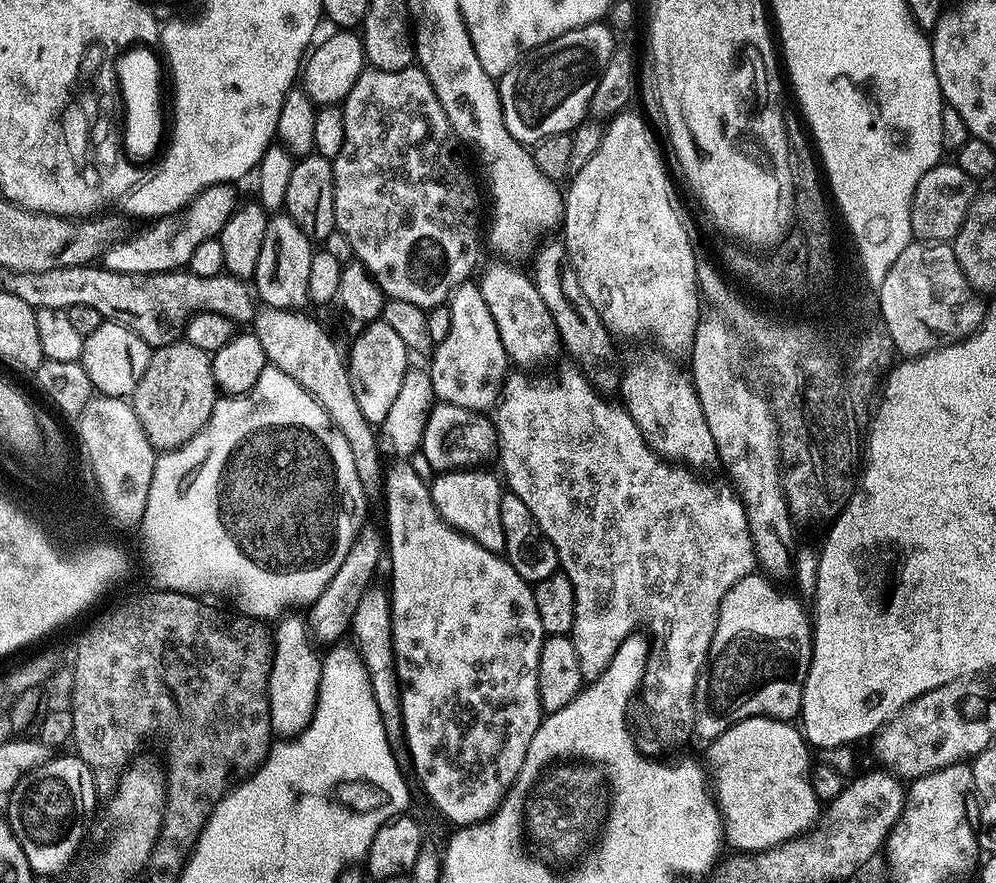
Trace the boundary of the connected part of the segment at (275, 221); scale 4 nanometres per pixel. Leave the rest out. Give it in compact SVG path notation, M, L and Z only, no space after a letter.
M273 215L266 226L266 238L262 238L262 251L258 253L258 270L254 277L255 295L259 299L261 296L263 303L270 308L303 309L309 303L310 258L313 251L313 241L289 216Z

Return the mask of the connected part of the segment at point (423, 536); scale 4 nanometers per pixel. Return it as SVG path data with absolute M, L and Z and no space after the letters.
M411 459L393 460L393 464L387 465L384 474L382 503L388 511L386 556L387 559L392 559L392 588L390 587L392 652L396 655L396 679L400 681L400 701L408 754L411 765L416 766L416 774L421 779L425 792L452 826L478 824L488 819L503 803L504 796L518 778L518 770L522 770L522 762L526 762L526 750L530 750L530 738L534 738L534 730L538 730L540 725L542 709L538 694L538 662L546 633L542 626L542 618L538 618L538 606L534 602L532 593L533 585L527 584L518 574L518 570L514 570L514 566L510 566L503 555L486 550L469 536L463 536L457 528L451 528L441 518L432 501L432 493L426 480L424 484L425 477L416 471Z

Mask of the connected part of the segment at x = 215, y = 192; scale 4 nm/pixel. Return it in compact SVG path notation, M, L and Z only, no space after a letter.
M231 183L211 184L202 188L188 207L183 209L184 225L169 238L168 244L160 244L156 236L148 236L144 240L145 248L140 252L140 244L136 238L114 245L102 257L103 267L115 272L129 272L130 274L154 274L155 272L179 272L188 268L190 258L198 246L215 241L220 235L222 226L232 217L238 207L236 192Z

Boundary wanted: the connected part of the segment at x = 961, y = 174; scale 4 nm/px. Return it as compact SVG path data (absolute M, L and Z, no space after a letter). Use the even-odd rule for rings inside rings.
M954 162L935 164L918 182L910 206L910 226L912 235L920 242L951 242L956 239L958 230L970 210L972 200L978 191L977 181L966 170Z

